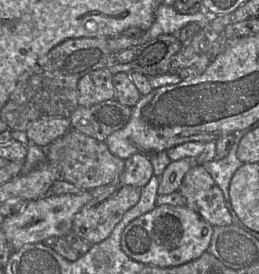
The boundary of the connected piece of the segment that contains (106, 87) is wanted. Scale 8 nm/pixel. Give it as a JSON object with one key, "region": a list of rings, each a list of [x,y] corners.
{"region":[[[108,69],[91,71],[79,79],[79,106],[91,107],[97,103],[114,98],[113,74]]]}

